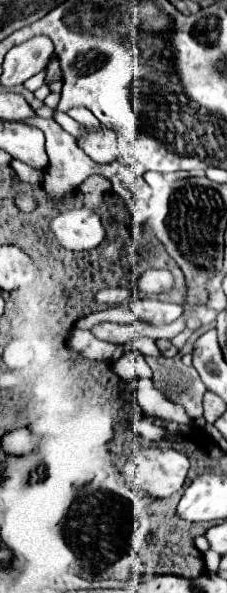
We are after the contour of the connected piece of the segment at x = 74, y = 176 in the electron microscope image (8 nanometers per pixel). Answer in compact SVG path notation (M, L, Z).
M35 115L35 117L29 117L29 119L20 122L27 123L31 127L37 127L37 129L41 129L45 133L47 155L49 155L49 161L51 161L51 169L47 171L43 185L45 185L45 193L49 197L52 197L55 201L61 199L61 197L65 197L67 193L73 191L73 187L79 187L91 175L105 175L111 181L115 181L117 175L119 175L119 189L117 191L119 191L121 197L129 199L129 193L131 193L131 177L129 177L129 173L131 173L131 161L129 161L129 157L119 157L117 161L113 161L109 165L99 165L93 159L85 157L85 153L81 153L81 149L77 149L77 145L73 145L73 137L55 119L41 119L41 117Z

